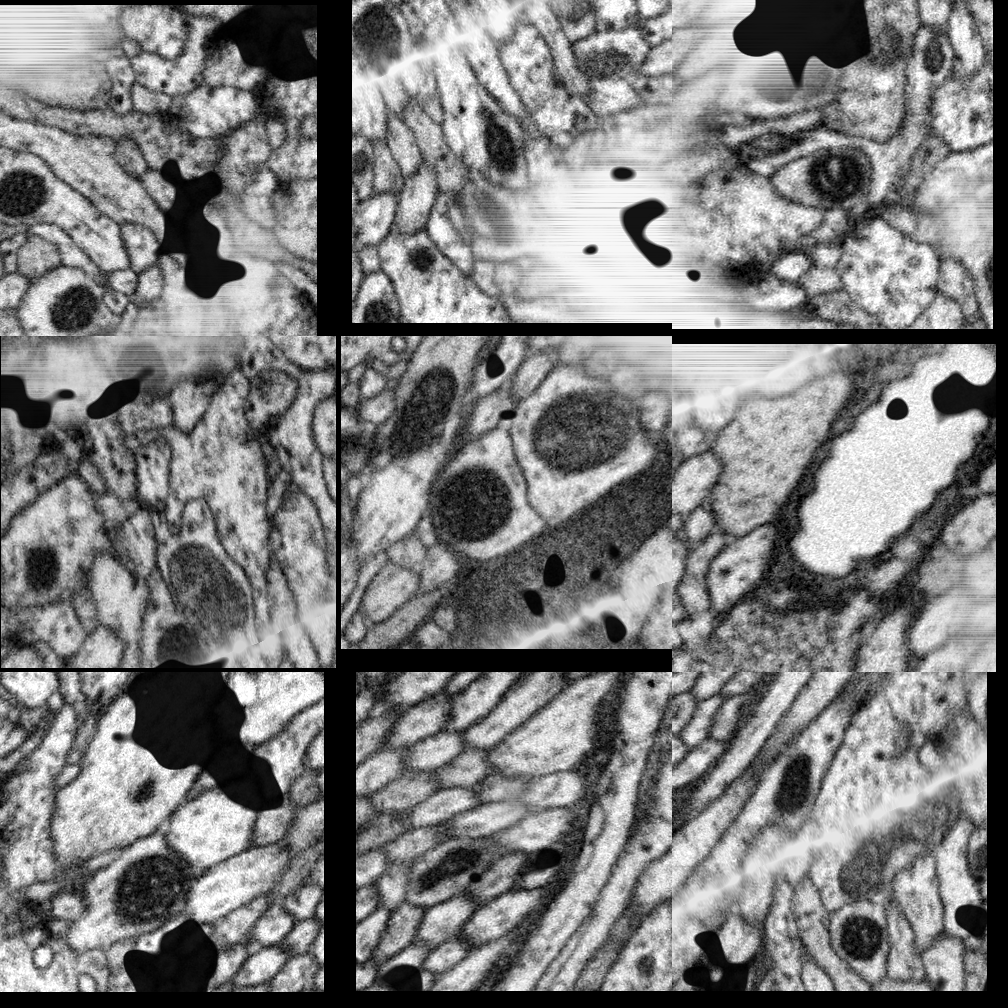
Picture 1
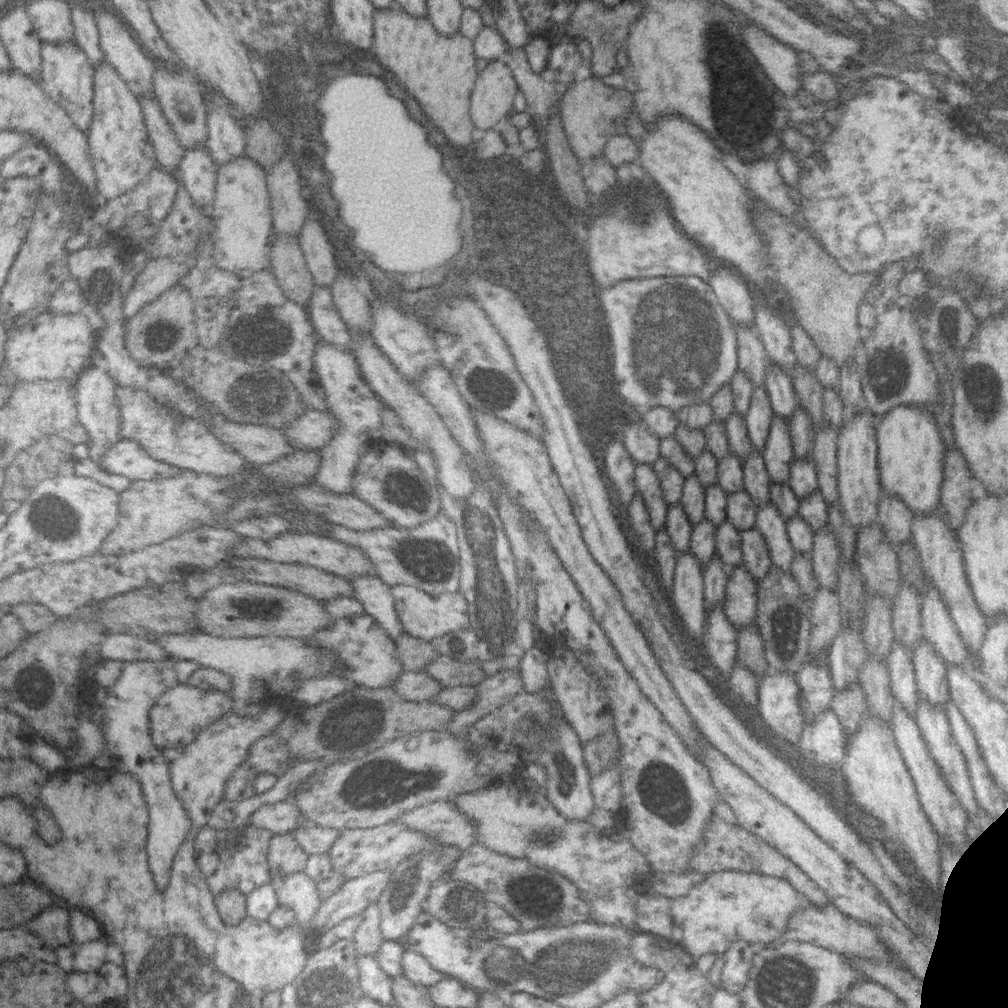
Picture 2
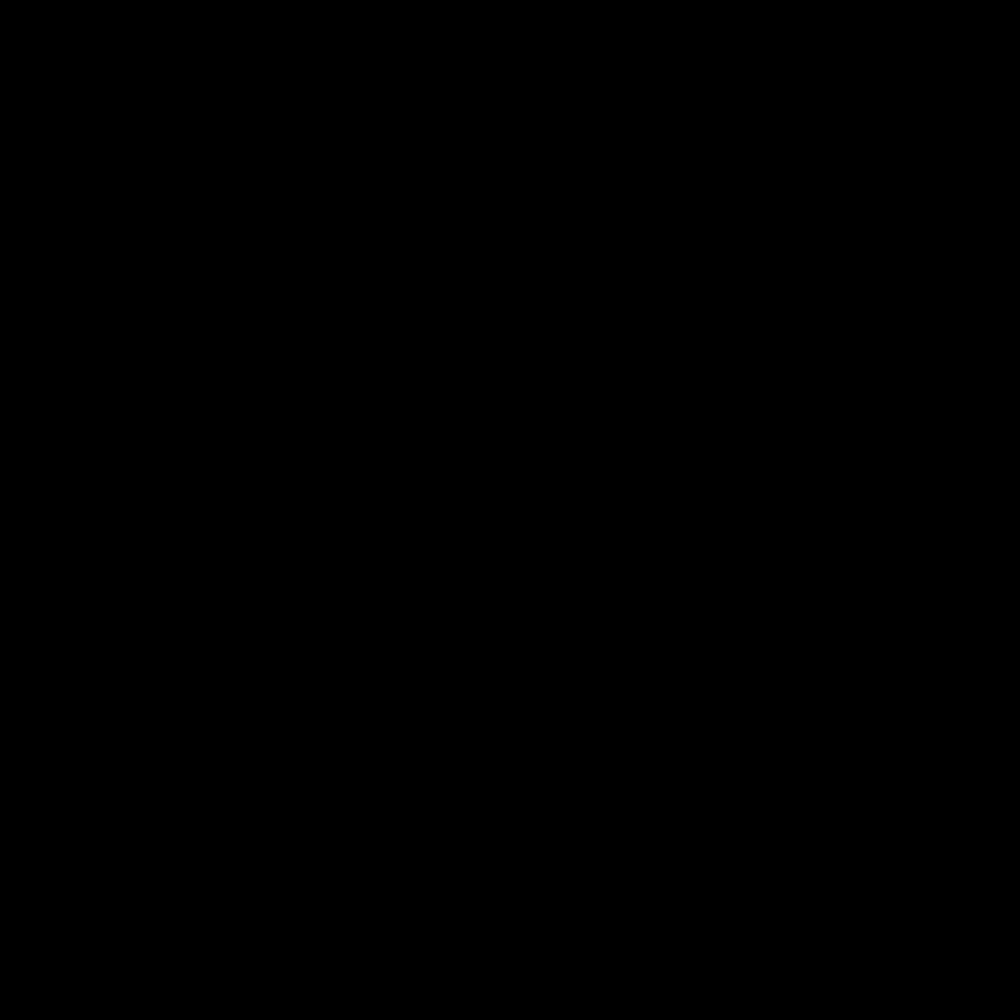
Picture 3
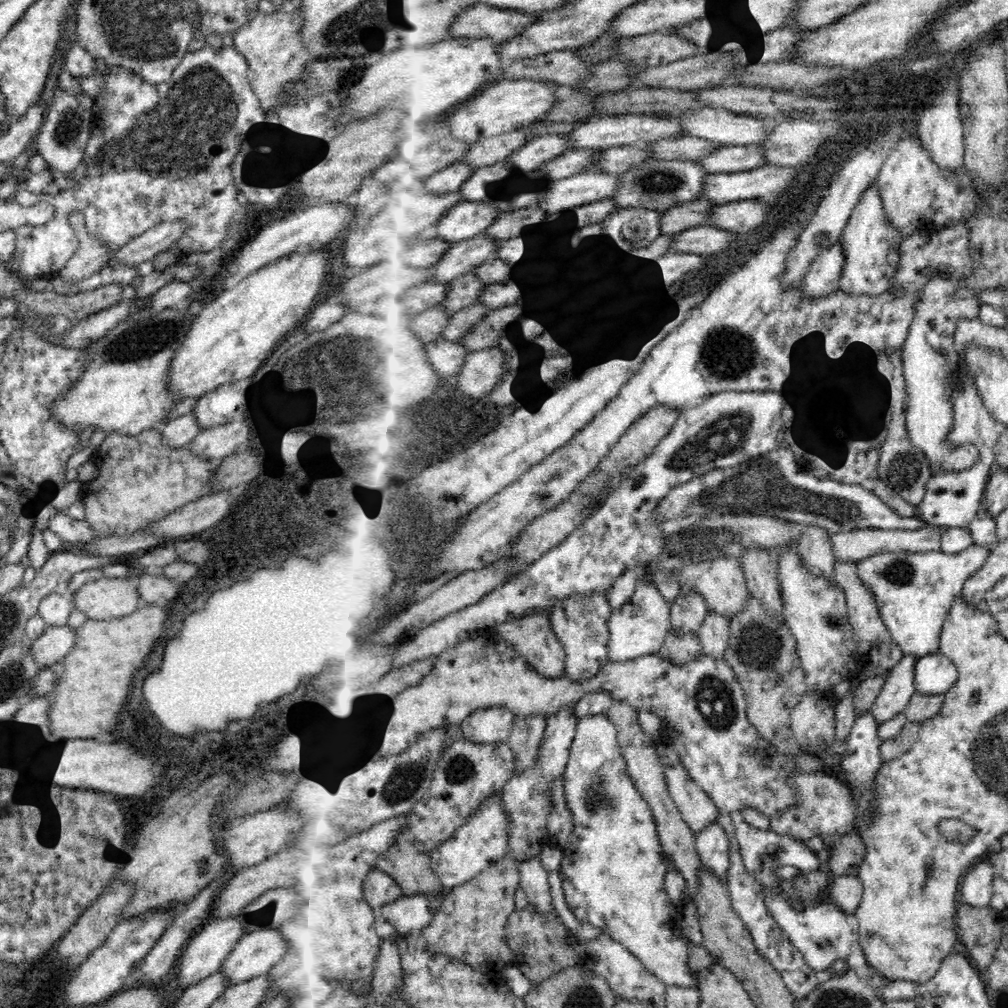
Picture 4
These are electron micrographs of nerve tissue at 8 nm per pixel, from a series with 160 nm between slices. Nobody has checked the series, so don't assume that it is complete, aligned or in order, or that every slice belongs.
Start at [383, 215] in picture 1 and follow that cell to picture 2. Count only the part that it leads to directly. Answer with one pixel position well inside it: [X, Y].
[375, 596]

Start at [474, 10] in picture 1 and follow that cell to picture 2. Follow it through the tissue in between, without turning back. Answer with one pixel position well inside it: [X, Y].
[441, 820]

